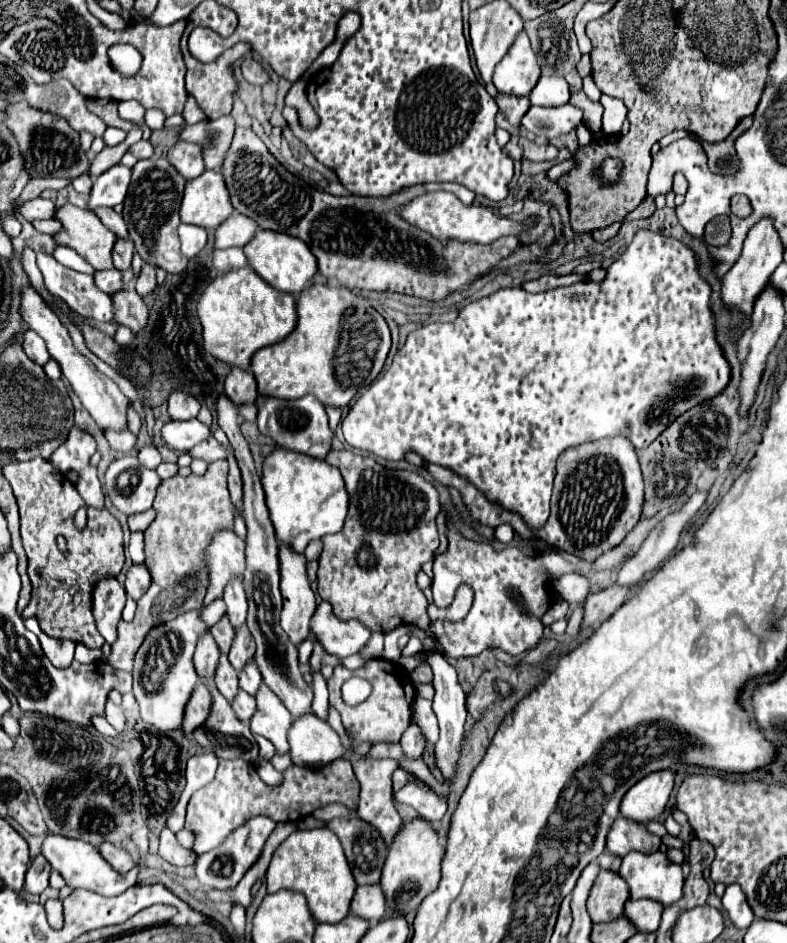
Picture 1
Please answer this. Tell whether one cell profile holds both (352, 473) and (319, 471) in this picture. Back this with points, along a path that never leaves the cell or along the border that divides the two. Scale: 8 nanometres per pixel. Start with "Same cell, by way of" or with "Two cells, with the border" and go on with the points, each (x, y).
Two cells, with the border (322, 540), (324, 536), (338, 533), (343, 529), (349, 510), (349, 494), (343, 476), (339, 469), (329, 465), (325, 460)

